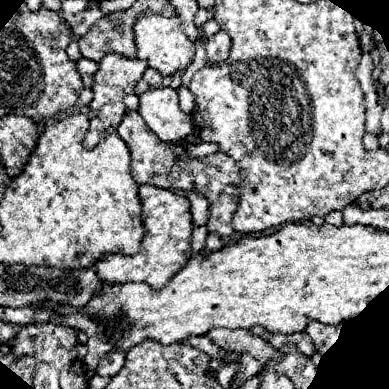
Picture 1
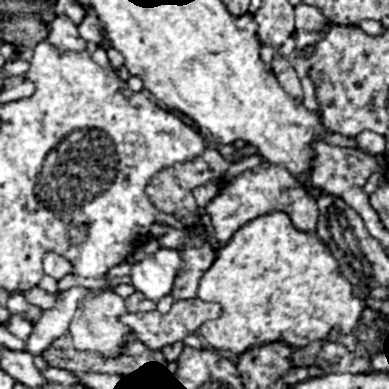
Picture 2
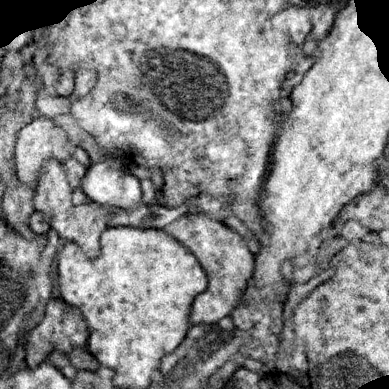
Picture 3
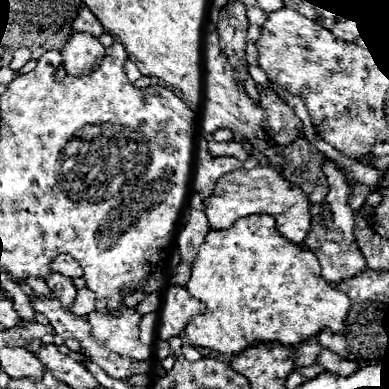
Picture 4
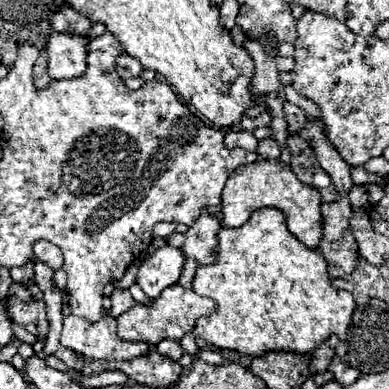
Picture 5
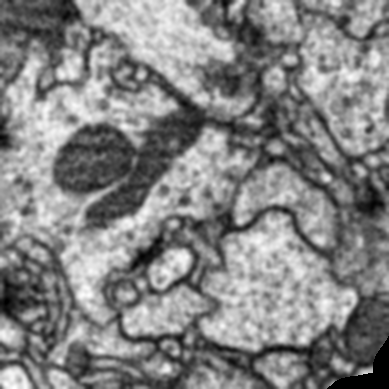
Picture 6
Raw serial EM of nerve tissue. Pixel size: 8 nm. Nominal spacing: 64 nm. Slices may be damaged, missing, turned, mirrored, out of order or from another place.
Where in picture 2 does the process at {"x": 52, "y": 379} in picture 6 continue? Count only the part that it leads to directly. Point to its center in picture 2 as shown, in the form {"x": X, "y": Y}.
{"x": 19, "y": 364}

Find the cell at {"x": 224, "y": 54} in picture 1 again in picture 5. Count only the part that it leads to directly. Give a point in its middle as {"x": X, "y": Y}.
{"x": 45, "y": 250}

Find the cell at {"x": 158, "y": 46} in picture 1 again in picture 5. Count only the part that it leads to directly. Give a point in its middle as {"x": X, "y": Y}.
{"x": 98, "y": 342}

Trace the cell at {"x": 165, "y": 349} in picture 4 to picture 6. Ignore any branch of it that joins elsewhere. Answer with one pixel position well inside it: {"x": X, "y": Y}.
{"x": 169, "y": 345}

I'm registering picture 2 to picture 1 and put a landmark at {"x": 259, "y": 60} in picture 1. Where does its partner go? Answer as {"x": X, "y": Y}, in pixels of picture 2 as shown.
{"x": 49, "y": 221}

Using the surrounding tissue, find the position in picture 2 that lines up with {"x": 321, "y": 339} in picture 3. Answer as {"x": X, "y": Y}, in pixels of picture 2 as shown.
{"x": 365, "y": 114}

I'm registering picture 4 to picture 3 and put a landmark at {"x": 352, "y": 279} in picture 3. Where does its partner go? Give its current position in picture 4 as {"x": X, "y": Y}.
{"x": 306, "y": 71}

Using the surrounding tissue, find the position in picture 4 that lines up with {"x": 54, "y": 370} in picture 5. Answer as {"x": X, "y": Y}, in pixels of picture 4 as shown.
{"x": 77, "y": 363}

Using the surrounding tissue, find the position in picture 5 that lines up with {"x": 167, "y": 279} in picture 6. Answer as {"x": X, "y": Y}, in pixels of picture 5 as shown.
{"x": 159, "y": 282}

